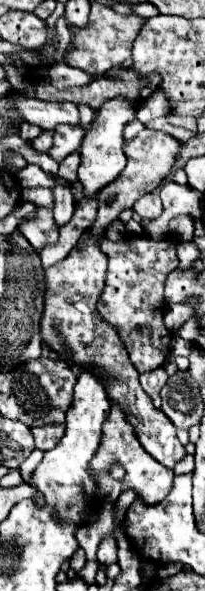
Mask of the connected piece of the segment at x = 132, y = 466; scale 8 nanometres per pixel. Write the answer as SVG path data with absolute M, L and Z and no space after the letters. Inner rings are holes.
M111 404L111 412L109 412L109 418L107 422L103 424L103 440L101 440L101 448L97 452L97 456L93 458L91 462L91 468L89 468L91 476L97 480L99 484L99 496L101 500L117 500L119 494L127 488L133 488L137 492L139 498L143 498L145 504L157 504L161 502L169 490L171 490L171 484L173 484L173 470L171 468L165 468L163 464L157 464L157 460L153 460L143 448L141 444L137 442L135 438L135 430L125 422L125 412L121 406L117 404ZM113 460L119 460L123 464L123 468L127 470L125 478L123 480L114 480L110 476L110 469Z

